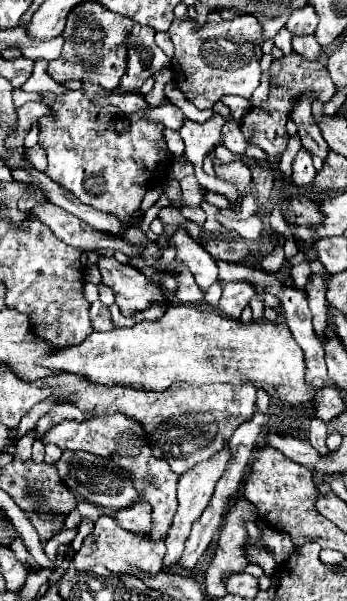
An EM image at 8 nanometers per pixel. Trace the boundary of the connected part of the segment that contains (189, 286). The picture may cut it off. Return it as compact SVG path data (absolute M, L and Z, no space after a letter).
M181 273L181 275L175 275L177 283L179 283L179 291L177 291L177 299L181 303L197 303L203 299L201 295L201 289L197 289L195 285L195 279L191 277L191 273Z

